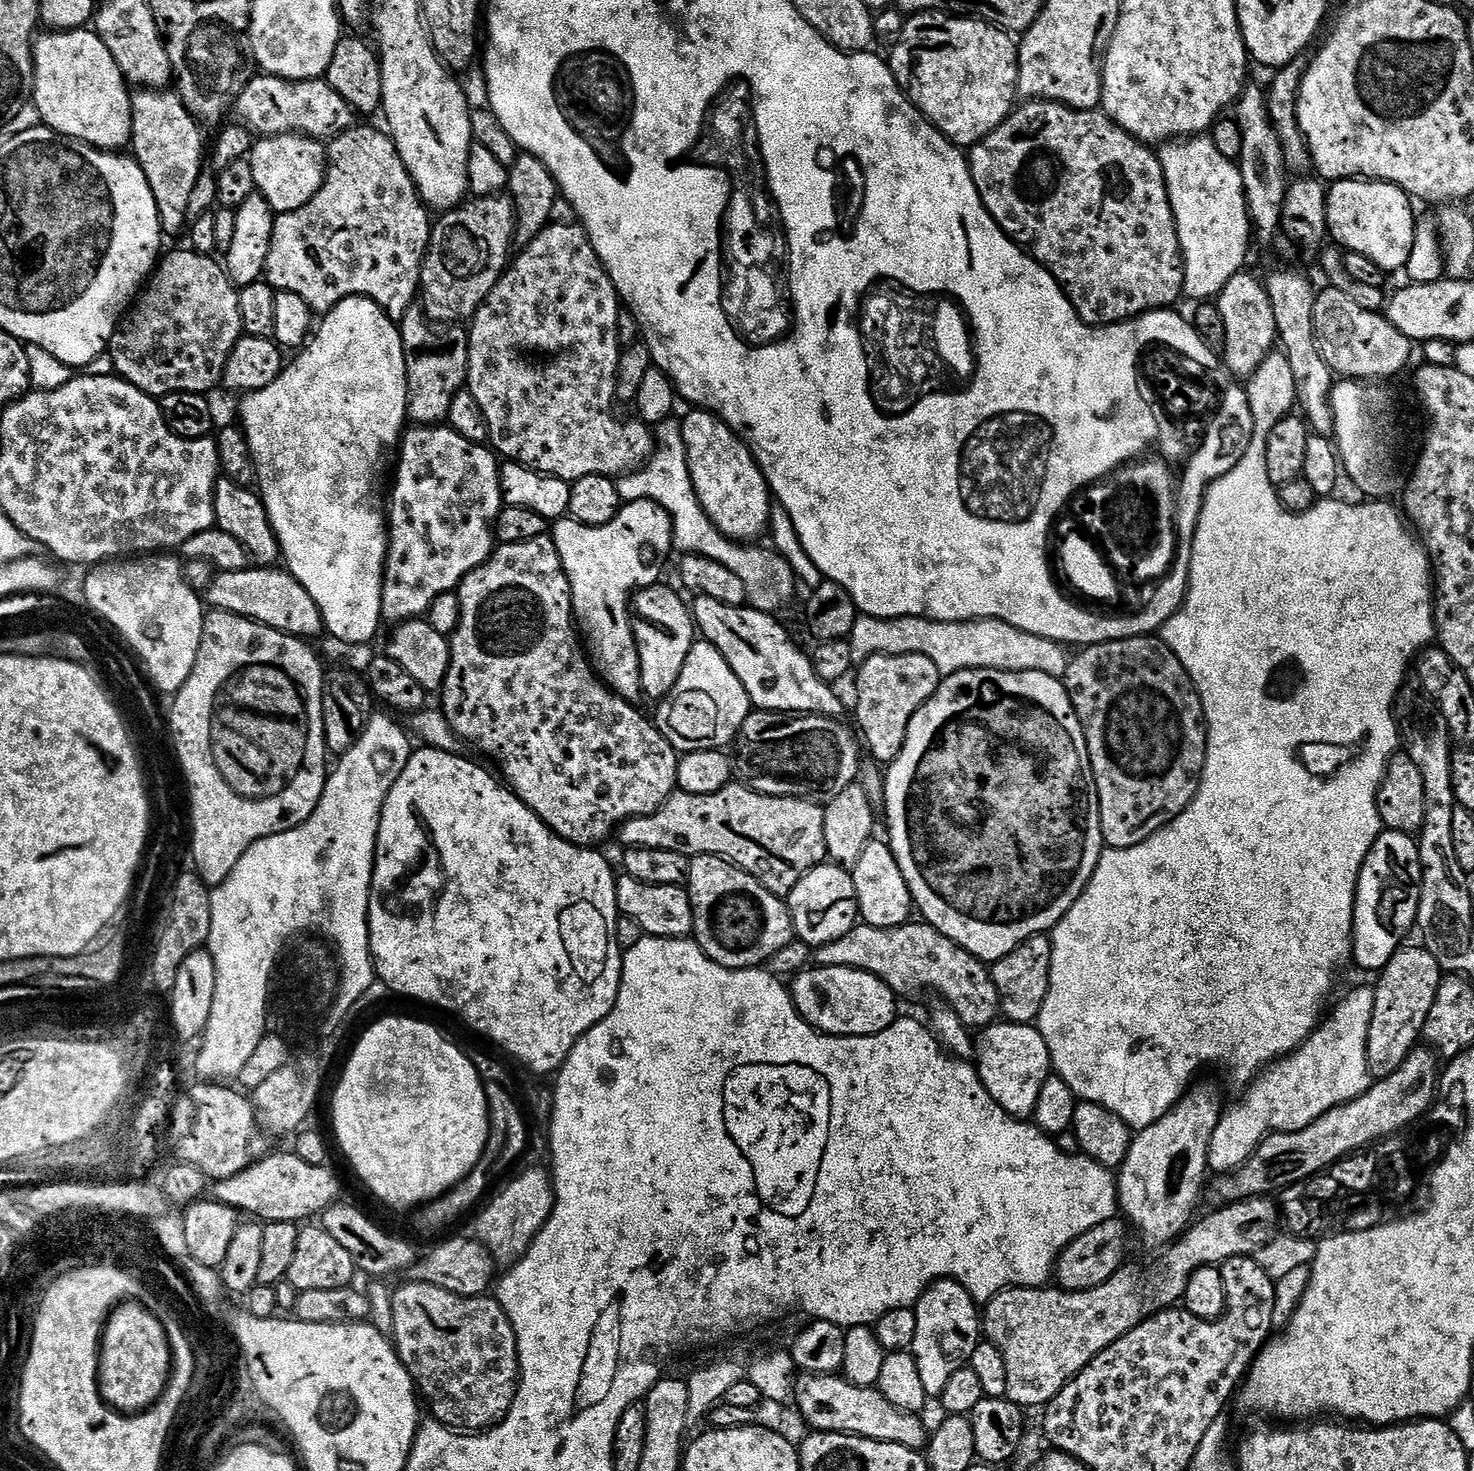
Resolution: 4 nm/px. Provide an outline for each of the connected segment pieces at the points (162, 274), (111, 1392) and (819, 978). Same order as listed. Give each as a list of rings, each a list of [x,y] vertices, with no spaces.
[[[187,251],[172,252],[169,256],[167,253],[157,263],[138,299],[117,324],[116,333],[108,344],[107,353],[113,358],[115,375],[153,398],[163,398],[175,392],[211,393],[211,388],[223,381],[226,362],[240,337],[245,335],[239,310],[241,289],[233,284],[225,265],[203,252]]]
[[[125,1302],[112,1310],[100,1342],[100,1396],[121,1414],[147,1412],[168,1389],[172,1347],[160,1319],[148,1308]]]
[[[809,967],[797,972],[790,984],[800,1016],[828,1036],[877,1036],[898,1018],[898,997],[882,978],[853,968]]]

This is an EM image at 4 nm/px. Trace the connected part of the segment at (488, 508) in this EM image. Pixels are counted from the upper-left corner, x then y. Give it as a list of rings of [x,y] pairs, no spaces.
[[[457,442],[458,444],[408,444],[401,443],[398,449],[398,459],[394,464],[394,480],[396,485],[390,488],[390,503],[386,508],[386,519],[388,521],[388,557],[384,563],[384,585],[382,586],[382,610],[381,617],[385,621],[389,620],[389,625],[395,626],[404,624],[407,620],[418,620],[427,617],[430,606],[436,598],[441,597],[447,592],[454,592],[459,589],[460,584],[478,566],[482,566],[492,557],[494,549],[497,547],[498,539],[494,531],[497,520],[505,507],[504,494],[500,485],[500,466],[501,461],[497,453],[493,451],[487,443],[467,443]]]

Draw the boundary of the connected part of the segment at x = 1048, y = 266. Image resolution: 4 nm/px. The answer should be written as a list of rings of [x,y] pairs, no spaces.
[[[1049,100],[1021,103],[992,133],[972,145],[967,158],[974,186],[978,186],[978,194],[988,213],[995,218],[1007,236],[1012,237],[1057,280],[1074,310],[1086,324],[1093,326],[1122,324],[1126,320],[1143,316],[1146,312],[1171,309],[1175,305],[1172,303],[1184,296],[1184,255],[1180,252],[1174,210],[1170,206],[1170,194],[1160,165],[1160,157],[1143,140],[1135,140],[1129,132],[1122,130],[1122,126],[1118,126],[1104,111],[1087,112],[1068,108],[1064,104],[1055,104]]]

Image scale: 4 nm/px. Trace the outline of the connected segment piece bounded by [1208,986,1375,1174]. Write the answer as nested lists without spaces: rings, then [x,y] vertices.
[[[1375,987],[1356,988],[1330,1015],[1321,1023],[1320,1027],[1308,1035],[1301,1048],[1285,1056],[1284,1059],[1268,1065],[1251,1084],[1247,1085],[1240,1104],[1227,1109],[1220,1117],[1218,1126],[1214,1130],[1214,1138],[1210,1138],[1208,1151],[1208,1166],[1213,1173],[1227,1174],[1243,1167],[1254,1154],[1260,1143],[1267,1136],[1275,1132],[1298,1132],[1304,1127],[1334,1110],[1340,1104],[1348,1104],[1356,1100],[1368,1089],[1370,1075],[1367,1064],[1367,1032],[1371,1024],[1375,1006]]]

